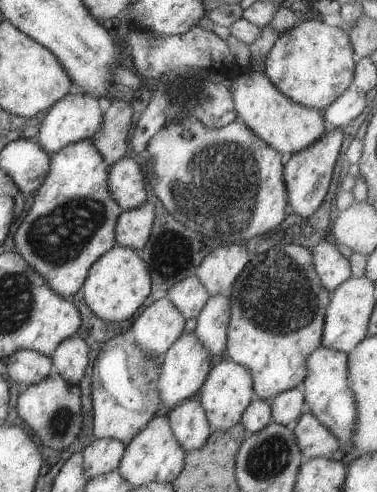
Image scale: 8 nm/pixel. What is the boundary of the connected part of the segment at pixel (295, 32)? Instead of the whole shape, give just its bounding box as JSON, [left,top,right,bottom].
[264,19,353,111]

